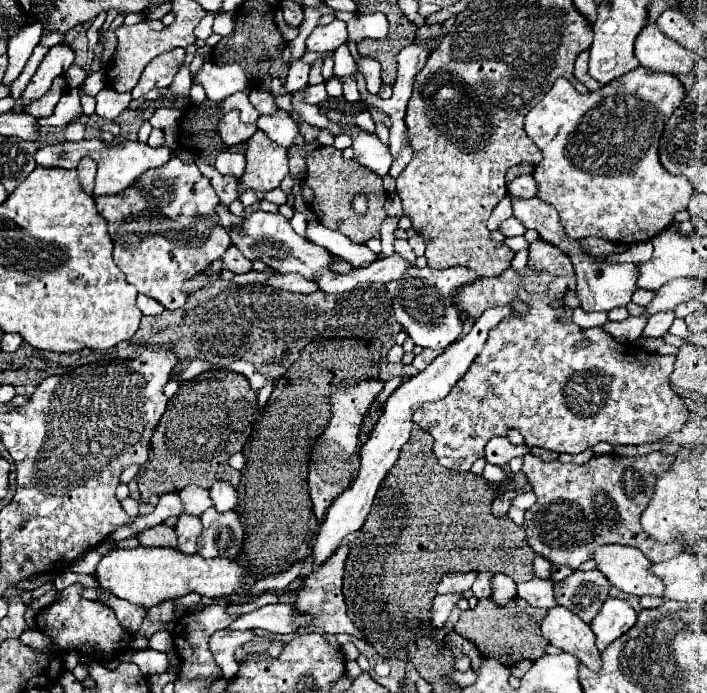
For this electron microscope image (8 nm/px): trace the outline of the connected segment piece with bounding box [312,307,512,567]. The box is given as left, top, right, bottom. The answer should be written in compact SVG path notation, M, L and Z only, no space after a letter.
M492 307L486 309L474 323L474 327L470 329L470 333L466 337L456 339L452 345L448 345L448 349L444 349L442 355L438 355L424 371L420 371L416 377L410 377L408 381L404 381L388 399L374 431L370 433L368 441L362 445L360 449L360 471L358 477L352 481L352 485L336 497L336 501L332 503L332 507L326 513L326 519L318 531L312 555L314 555L314 565L318 567L320 563L324 563L338 547L340 539L344 539L348 533L356 533L372 507L372 499L376 495L376 489L380 485L380 481L386 477L386 473L390 471L390 467L396 463L398 453L402 449L402 445L408 441L410 437L410 419L414 415L414 411L426 403L426 401L436 401L440 397L446 397L448 391L464 377L464 373L470 369L470 365L474 363L474 359L480 355L484 341L488 337L488 331L494 329L496 325L500 325L500 321L504 321L508 315L512 313L510 307Z

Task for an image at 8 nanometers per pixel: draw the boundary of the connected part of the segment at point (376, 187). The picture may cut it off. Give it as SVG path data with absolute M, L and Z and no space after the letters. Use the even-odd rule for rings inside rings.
M318 147L308 157L308 171L306 171L306 185L314 191L314 199L310 201L310 209L314 211L316 219L330 227L344 233L354 243L366 243L372 237L380 237L380 225L386 219L384 201L388 199L382 177L368 167L354 165L352 161L342 159L340 151L334 147ZM356 195L364 195L368 201L366 213L358 215L352 207L352 199Z

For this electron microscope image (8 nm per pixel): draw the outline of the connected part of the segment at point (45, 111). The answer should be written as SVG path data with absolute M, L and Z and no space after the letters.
M64 75L56 77L52 81L52 87L40 99L34 99L28 105L24 105L24 113L30 113L32 117L38 117L38 119L40 117L50 117L54 113L56 103L60 101L60 97L66 93L66 89L68 89L68 85L66 85Z

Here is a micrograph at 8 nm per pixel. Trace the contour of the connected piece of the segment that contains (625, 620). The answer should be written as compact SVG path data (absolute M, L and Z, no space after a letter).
M608 597L590 623L592 631L596 633L596 647L604 651L614 639L618 639L636 623L636 617L636 611L626 599Z

